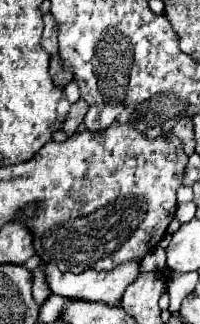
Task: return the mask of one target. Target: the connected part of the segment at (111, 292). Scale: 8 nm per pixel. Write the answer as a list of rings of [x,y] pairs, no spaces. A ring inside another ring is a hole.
[[[130,262],[114,268],[112,272],[86,270],[82,274],[72,274],[60,272],[52,264],[44,264],[44,278],[52,294],[118,306],[118,300],[122,298],[126,286],[136,280],[138,266],[140,262]]]

